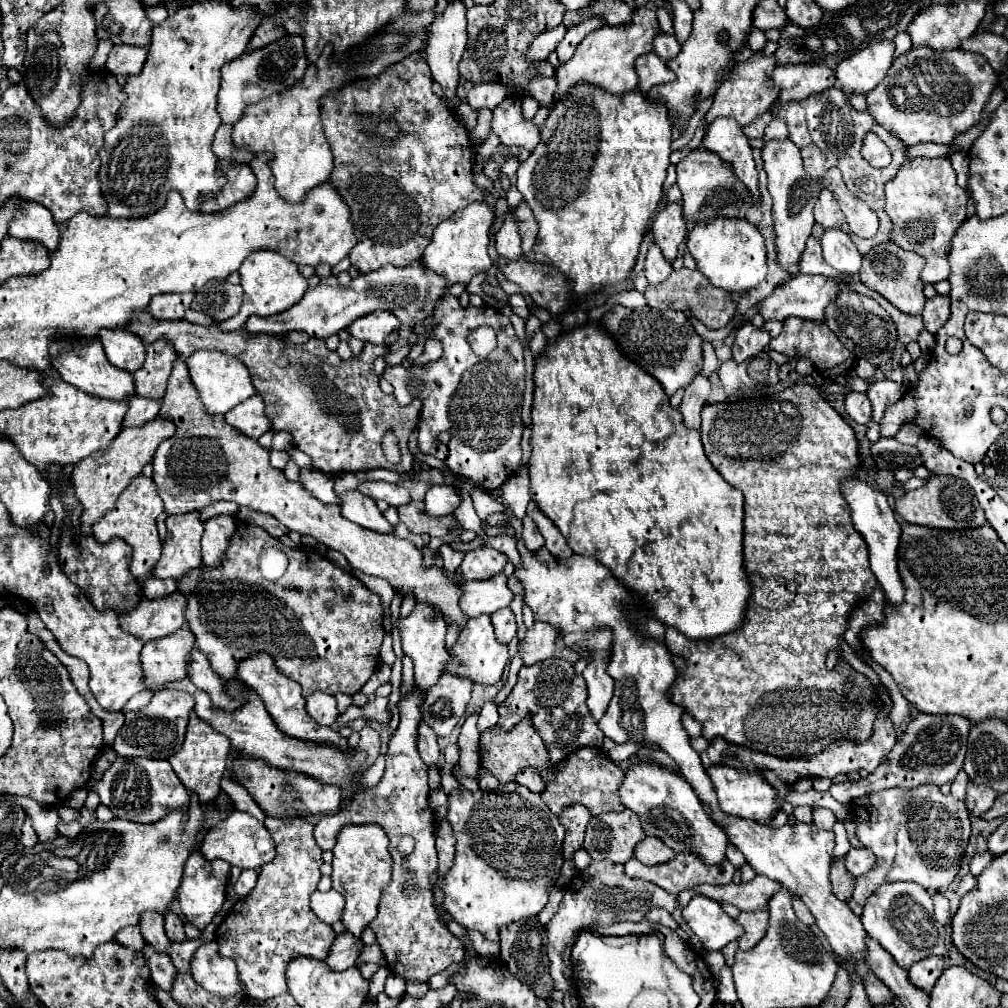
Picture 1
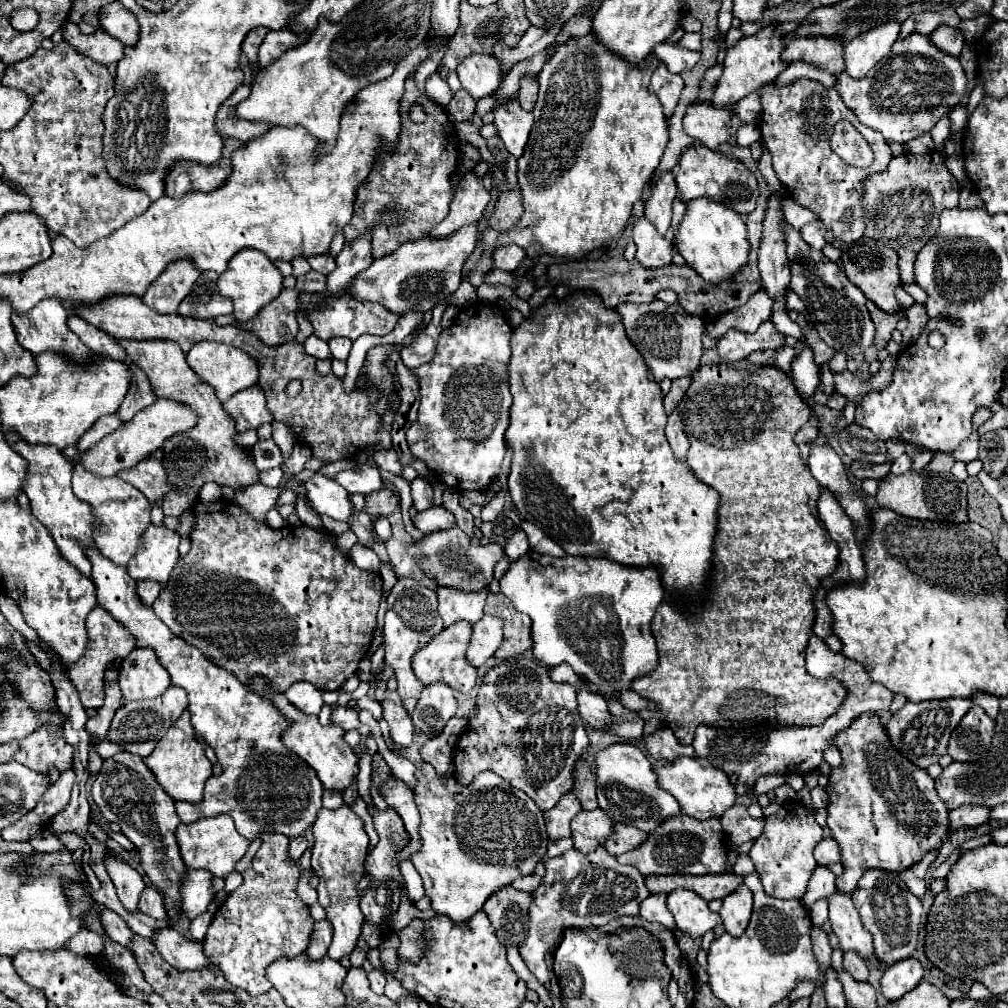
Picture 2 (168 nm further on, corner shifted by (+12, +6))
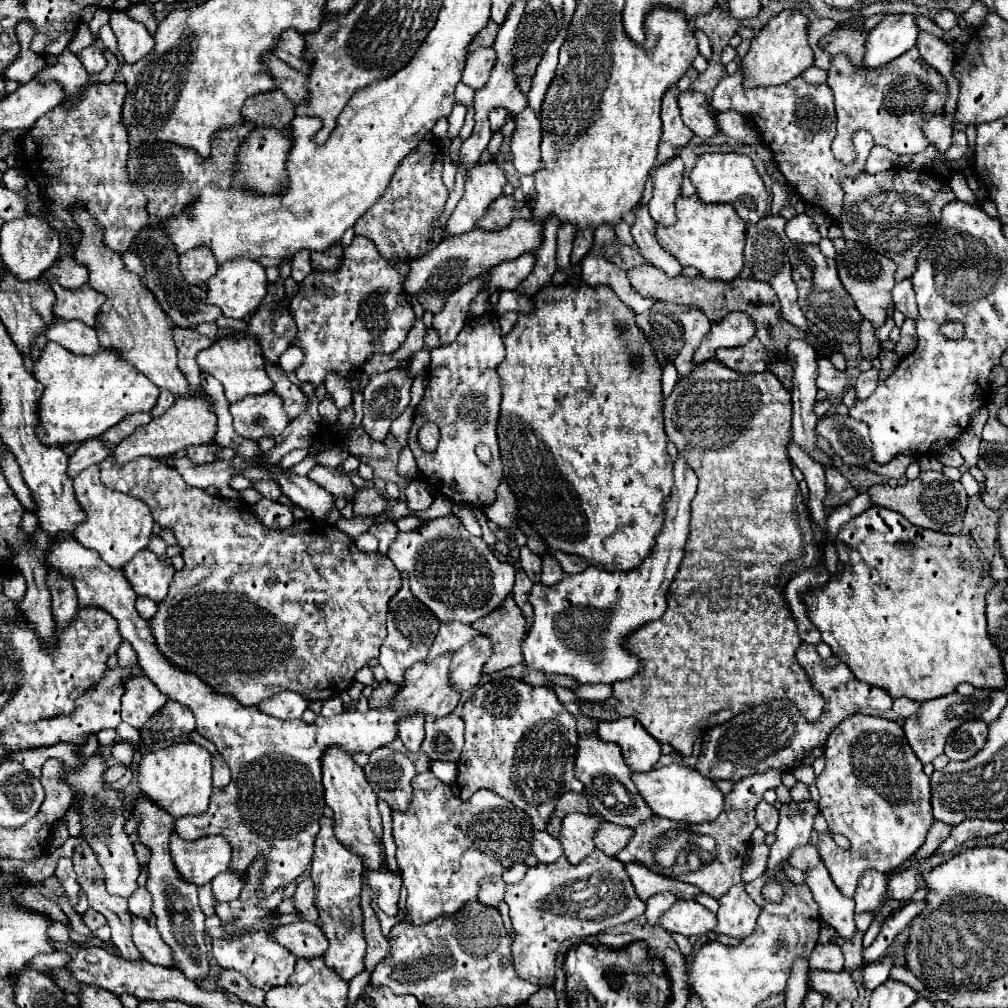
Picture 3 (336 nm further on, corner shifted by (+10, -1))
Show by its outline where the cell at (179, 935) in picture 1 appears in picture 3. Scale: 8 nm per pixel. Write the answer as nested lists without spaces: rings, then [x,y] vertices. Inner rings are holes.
[[[137,888],[131,896],[129,896],[129,912],[135,914],[135,916],[141,916],[141,918],[149,918],[153,912],[151,912],[151,896],[145,888]]]

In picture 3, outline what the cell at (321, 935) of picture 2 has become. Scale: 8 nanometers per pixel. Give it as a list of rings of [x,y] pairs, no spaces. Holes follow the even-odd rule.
[[[295,922],[287,926],[277,926],[271,930],[273,940],[277,940],[283,948],[287,948],[297,958],[313,958],[323,956],[329,942],[319,926],[313,922]]]

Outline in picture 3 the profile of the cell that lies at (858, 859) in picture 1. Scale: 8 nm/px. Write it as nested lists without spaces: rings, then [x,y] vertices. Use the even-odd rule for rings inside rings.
[[[805,844],[805,846],[795,848],[795,850],[789,854],[787,862],[789,862],[791,866],[795,866],[797,870],[803,870],[803,872],[805,872],[807,868],[813,868],[813,864],[819,864],[821,858],[819,858],[819,852],[817,852],[815,846]]]

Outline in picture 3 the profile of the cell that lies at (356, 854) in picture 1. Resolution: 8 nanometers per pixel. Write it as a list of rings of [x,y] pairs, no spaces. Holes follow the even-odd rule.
[[[321,818],[319,820],[321,830],[315,840],[315,858],[311,866],[311,876],[317,874],[315,878],[315,890],[317,890],[317,910],[319,918],[323,922],[323,932],[329,940],[329,948],[325,950],[323,958],[329,968],[333,968],[345,982],[349,982],[353,976],[361,974],[365,970],[365,938],[363,938],[363,914],[359,908],[361,902],[361,858],[347,848],[341,848],[337,844],[337,838],[333,836],[333,820],[331,818]]]

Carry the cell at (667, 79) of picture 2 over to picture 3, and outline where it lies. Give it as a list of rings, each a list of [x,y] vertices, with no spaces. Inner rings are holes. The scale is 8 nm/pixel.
[[[667,92],[665,100],[661,104],[661,140],[663,142],[671,142],[673,148],[683,148],[689,144],[689,140],[695,136],[689,128],[685,128],[681,116],[679,116],[679,108],[677,108],[677,96],[675,92]]]

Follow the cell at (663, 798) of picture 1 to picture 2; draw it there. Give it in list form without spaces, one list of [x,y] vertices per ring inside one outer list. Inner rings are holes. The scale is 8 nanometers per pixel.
[[[617,743],[599,751],[595,757],[595,773],[599,807],[615,823],[633,825],[645,833],[653,833],[663,821],[681,813],[679,801],[669,791],[659,787],[649,759],[631,743]]]

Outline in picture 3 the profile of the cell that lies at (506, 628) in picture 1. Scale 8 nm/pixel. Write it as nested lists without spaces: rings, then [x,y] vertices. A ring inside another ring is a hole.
[[[475,636],[469,644],[465,644],[465,648],[461,648],[461,652],[453,654],[449,680],[455,692],[467,692],[479,684],[481,668],[489,658],[489,652],[489,640],[485,640],[485,636]]]

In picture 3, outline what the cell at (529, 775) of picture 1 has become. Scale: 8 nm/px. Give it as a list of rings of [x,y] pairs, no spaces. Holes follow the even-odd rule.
[[[505,678],[501,682],[487,682],[487,684],[481,684],[475,688],[475,694],[465,702],[463,710],[461,710],[461,718],[465,720],[465,748],[461,752],[461,758],[459,758],[459,788],[461,788],[461,800],[469,800],[471,794],[475,794],[477,790],[491,790],[503,798],[507,798],[509,802],[513,802],[513,806],[521,808],[529,818],[531,818],[531,826],[533,830],[545,830],[545,824],[557,804],[557,800],[565,794],[565,792],[583,792],[583,784],[575,778],[573,774],[573,760],[575,760],[575,742],[577,742],[577,730],[575,730],[575,718],[563,708],[563,704],[557,700],[555,692],[549,690],[549,688],[535,688],[535,686],[529,686],[521,680],[511,680],[511,678]]]

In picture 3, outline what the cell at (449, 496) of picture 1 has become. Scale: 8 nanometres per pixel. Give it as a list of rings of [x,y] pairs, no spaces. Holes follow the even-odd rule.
[[[411,480],[409,486],[405,488],[405,498],[407,498],[407,508],[411,512],[423,512],[433,502],[433,494],[429,492],[423,480]]]

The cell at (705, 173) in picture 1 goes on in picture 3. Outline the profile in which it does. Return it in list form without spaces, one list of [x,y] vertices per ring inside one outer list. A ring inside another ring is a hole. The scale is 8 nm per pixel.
[[[717,152],[717,154],[703,154],[699,156],[693,172],[691,172],[691,180],[697,188],[697,196],[703,202],[727,202],[733,204],[735,210],[739,212],[739,216],[745,222],[759,222],[761,218],[765,218],[767,214],[767,206],[769,206],[769,192],[765,190],[765,184],[761,180],[761,176],[757,174],[753,160],[749,156],[743,154],[725,154],[725,152]]]

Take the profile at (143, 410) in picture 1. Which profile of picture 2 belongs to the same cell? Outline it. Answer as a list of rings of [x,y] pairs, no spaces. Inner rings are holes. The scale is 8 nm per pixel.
[[[111,413],[111,415],[103,415],[85,435],[83,435],[83,441],[79,441],[79,451],[87,451],[91,445],[95,445],[99,439],[103,439],[105,435],[113,433],[117,427],[121,427],[123,421],[117,413]]]

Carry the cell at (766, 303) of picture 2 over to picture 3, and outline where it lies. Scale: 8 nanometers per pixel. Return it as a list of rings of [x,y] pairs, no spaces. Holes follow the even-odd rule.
[[[733,312],[725,316],[721,322],[715,322],[711,326],[709,336],[705,336],[703,344],[697,348],[693,356],[693,364],[701,364],[709,360],[717,348],[741,346],[741,344],[747,344],[751,338],[753,338],[753,324],[749,324],[749,318]],[[703,352],[707,354],[707,358],[701,358]]]

